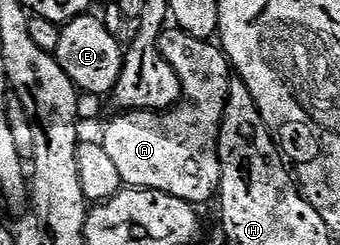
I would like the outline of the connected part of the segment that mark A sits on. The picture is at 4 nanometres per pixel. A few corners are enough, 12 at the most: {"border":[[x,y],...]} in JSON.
{"border":[[176,26],[157,48],[182,101],[105,128],[122,185],[218,195],[231,65]]}

